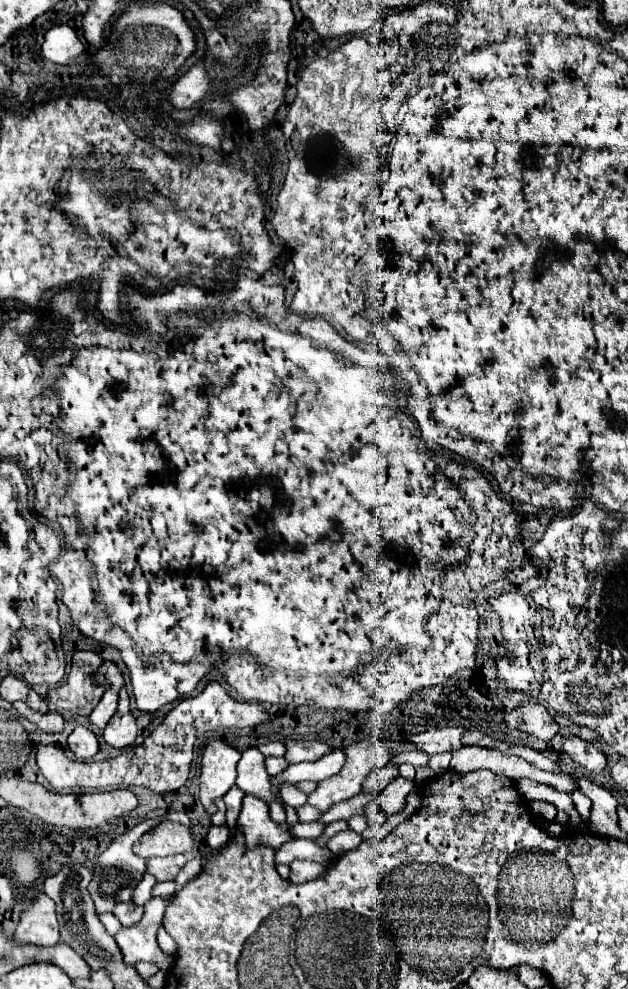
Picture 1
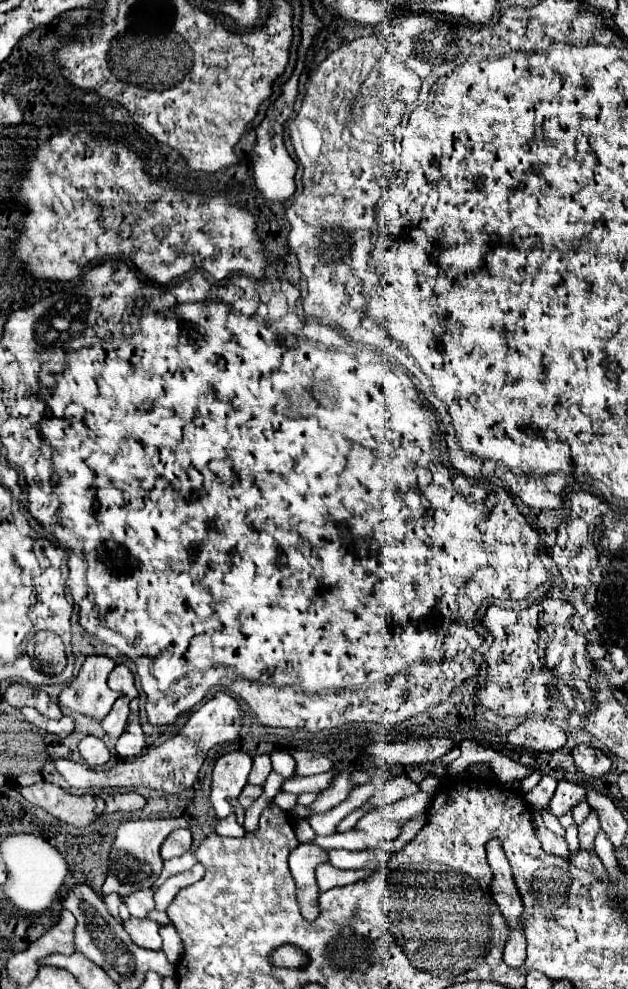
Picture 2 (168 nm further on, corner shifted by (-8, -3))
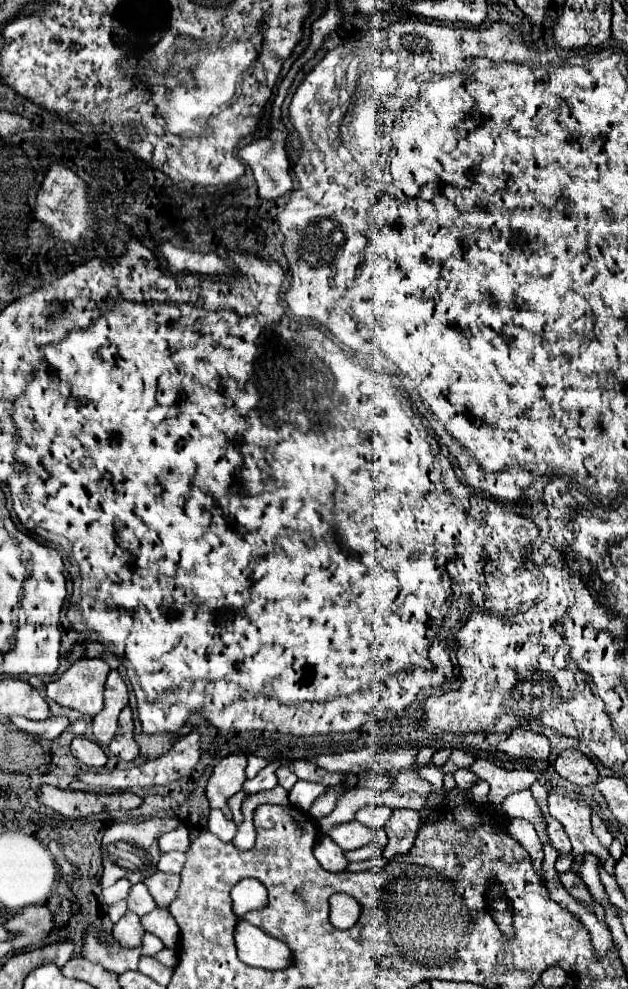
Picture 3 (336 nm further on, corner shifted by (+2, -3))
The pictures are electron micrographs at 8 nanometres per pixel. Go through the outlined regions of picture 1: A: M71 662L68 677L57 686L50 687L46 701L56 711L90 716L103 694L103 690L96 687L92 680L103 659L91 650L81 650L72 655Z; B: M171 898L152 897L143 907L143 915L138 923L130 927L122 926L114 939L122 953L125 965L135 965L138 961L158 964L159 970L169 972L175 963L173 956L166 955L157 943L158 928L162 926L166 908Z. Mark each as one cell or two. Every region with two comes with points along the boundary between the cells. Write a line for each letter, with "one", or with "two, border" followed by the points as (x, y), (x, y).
A: one
B: one

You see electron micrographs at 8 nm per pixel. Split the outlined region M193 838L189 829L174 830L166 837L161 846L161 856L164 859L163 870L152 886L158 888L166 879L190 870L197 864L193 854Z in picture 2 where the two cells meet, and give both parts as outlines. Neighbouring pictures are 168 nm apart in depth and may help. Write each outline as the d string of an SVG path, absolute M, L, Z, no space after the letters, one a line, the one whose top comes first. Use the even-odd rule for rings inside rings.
M189 829L174 830L166 837L161 846L161 856L165 860L171 860L182 856L193 849L193 838Z
M192 850L185 852L182 856L165 860L163 870L156 883L152 886L152 889L158 888L166 879L190 870L195 864L197 864L197 860Z

